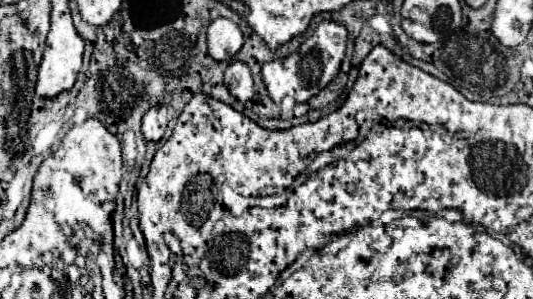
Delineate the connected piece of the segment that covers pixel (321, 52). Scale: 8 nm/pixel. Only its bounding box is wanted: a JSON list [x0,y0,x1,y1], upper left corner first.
[261,21,347,103]

